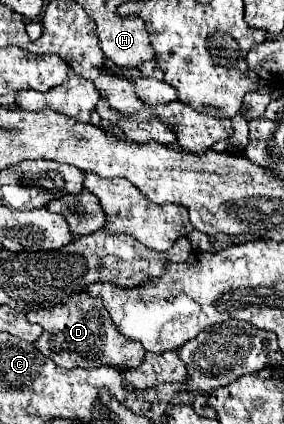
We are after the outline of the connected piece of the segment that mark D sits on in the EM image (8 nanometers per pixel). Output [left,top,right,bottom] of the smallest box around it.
[27,293,145,371]

